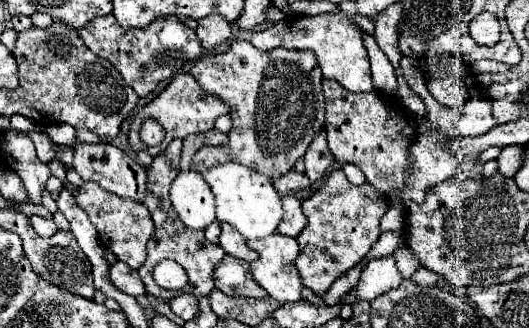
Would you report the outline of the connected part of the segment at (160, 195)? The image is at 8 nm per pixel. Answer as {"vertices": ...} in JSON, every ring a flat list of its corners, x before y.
{"vertices":[[174,139,166,151,162,151,160,155,154,157,152,165,146,169,146,177,148,177,148,189,144,195,144,205,148,207,152,221,154,221,154,239,150,241,150,261,162,261,162,259,174,259,178,265,184,267,186,275,188,275,188,285,176,293,190,293,196,297,208,295,214,289,214,281,212,281,212,273,216,263,222,261,224,257,224,249,220,245,214,245,210,241,206,241,204,231,192,231,188,227,182,225,182,221,178,219,178,215,174,213,170,199,168,199,168,189,172,179,178,175,178,163,180,163,180,151,182,151,182,139]]}

